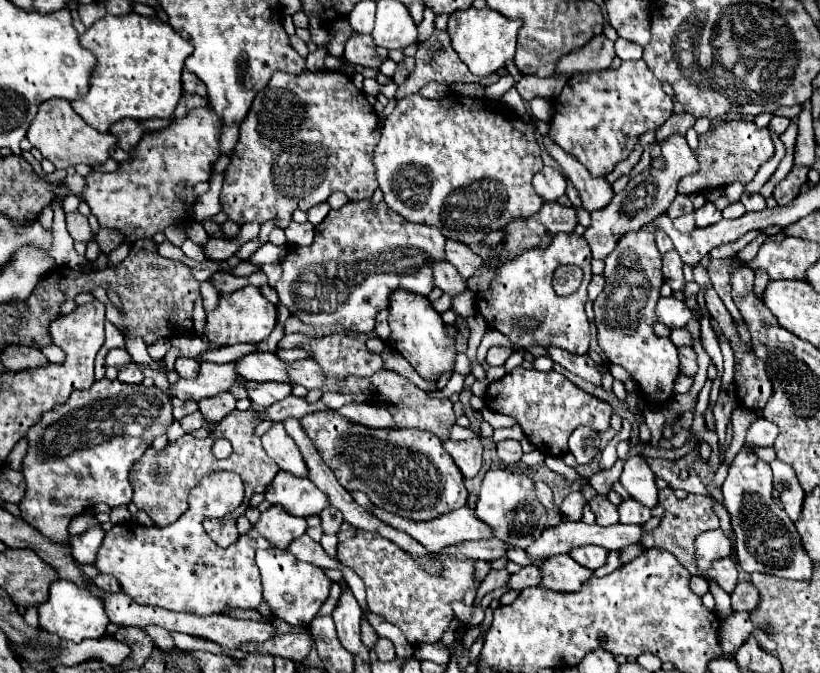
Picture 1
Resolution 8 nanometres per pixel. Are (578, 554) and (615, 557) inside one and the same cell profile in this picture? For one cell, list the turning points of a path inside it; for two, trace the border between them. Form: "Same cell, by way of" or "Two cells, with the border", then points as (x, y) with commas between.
Two cells, with the border (594, 571), (597, 570), (597, 568), (603, 566), (603, 564), (605, 564), (608, 556), (608, 551)

